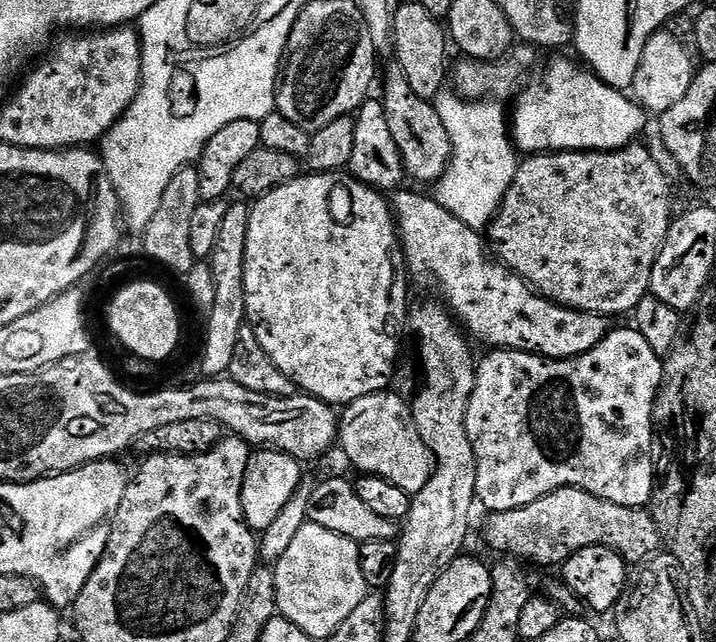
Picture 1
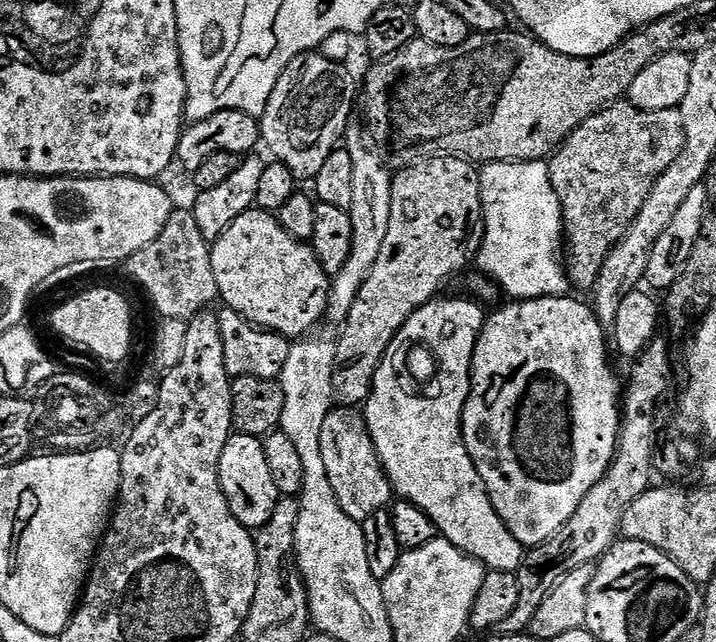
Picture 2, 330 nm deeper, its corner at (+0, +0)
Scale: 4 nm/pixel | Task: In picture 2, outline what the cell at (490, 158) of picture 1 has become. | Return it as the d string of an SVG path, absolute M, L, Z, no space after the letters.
M498 160L483 165L480 173L480 201L484 211L484 240L474 257L483 275L496 283L497 289L513 301L537 300L543 296L567 296L570 281L562 259L564 219L558 196L550 182L548 165L543 160Z

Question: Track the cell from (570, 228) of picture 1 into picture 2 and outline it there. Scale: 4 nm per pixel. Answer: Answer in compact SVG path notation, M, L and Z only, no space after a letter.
M617 102L586 118L547 161L550 182L558 196L566 245L566 271L573 289L591 293L602 262L630 230L654 182L682 154L684 123L679 108L642 110Z

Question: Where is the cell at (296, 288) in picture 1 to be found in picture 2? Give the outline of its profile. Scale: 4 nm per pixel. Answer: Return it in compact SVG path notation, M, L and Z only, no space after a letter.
M255 206L248 208L242 214L238 214L238 218L230 222L230 226L226 226L219 238L211 241L210 247L212 273L219 299L224 299L223 303L227 307L242 313L251 324L257 324L260 328L267 328L269 332L277 332L289 338L304 338L315 329L312 327L319 320L325 319L330 278L322 270L311 243L293 238L273 213L263 212Z

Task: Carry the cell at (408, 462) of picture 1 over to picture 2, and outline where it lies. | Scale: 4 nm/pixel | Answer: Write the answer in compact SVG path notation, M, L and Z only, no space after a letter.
M335 407L328 412L320 435L326 476L344 514L361 524L376 512L387 509L394 498L392 484L377 458L363 413L356 408Z

